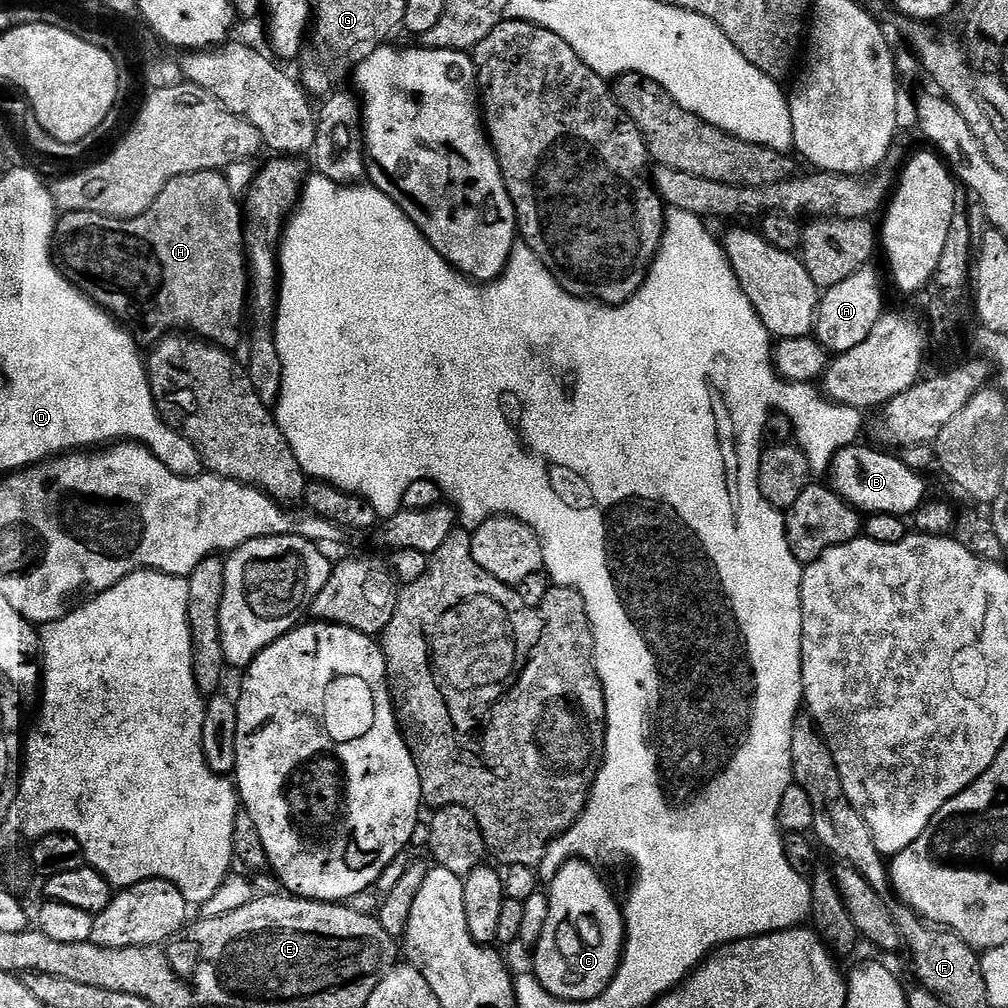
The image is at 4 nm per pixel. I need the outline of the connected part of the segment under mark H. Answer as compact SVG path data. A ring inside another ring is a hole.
M195 172L194 174L182 174L178 178L174 178L170 182L166 182L166 190L162 190L162 194L158 194L158 198L150 206L150 210L146 210L141 216L135 216L129 220L115 220L109 216L99 216L98 214L90 214L89 212L65 212L57 219L56 233L52 236L52 259L57 268L60 269L60 273L66 277L66 279L77 288L79 292L83 292L85 296L92 299L95 304L99 304L109 316L115 318L119 323L127 326L141 341L152 340L151 342L159 342L166 336L173 334L191 334L199 339L207 340L209 344L217 344L220 348L226 348L229 350L236 350L236 347L240 344L240 327L244 324L244 312L246 316L246 305L250 300L250 269L246 263L246 257L244 255L244 214L242 211L241 201L238 199L233 190L230 190L230 185L227 181L225 173L219 172Z

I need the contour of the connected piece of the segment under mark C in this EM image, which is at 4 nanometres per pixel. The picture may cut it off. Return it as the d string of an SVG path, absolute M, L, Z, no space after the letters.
M567 860L562 866L562 870L558 870L558 874L550 881L550 887L547 889L549 900L549 917L546 918L545 928L542 930L541 937L538 938L534 945L534 953L532 956L532 968L536 980L551 996L557 1000L593 1000L598 998L605 990L606 986L614 978L614 974L620 965L620 956L624 953L624 909L621 901L616 901L614 893L608 889L608 884L602 877L596 873L597 869L589 864L586 860Z

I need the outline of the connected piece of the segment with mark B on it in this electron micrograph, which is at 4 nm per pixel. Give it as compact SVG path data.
M860 447L838 450L838 454L832 459L830 487L853 508L864 514L877 512L905 518L915 514L926 500L923 480L925 477L904 464L899 455L887 456L884 452Z

